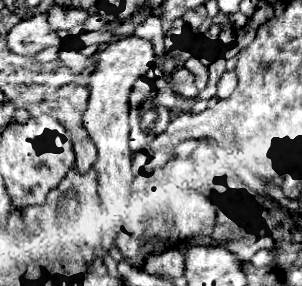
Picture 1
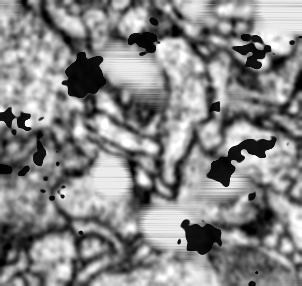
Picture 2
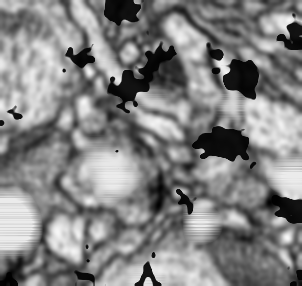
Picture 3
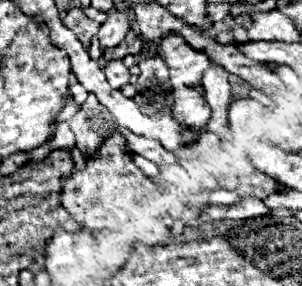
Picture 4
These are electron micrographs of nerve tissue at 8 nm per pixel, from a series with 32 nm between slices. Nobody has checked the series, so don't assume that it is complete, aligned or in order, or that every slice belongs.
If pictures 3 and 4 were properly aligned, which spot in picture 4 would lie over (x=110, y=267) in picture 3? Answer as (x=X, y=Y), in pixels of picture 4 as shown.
(x=133, y=258)

